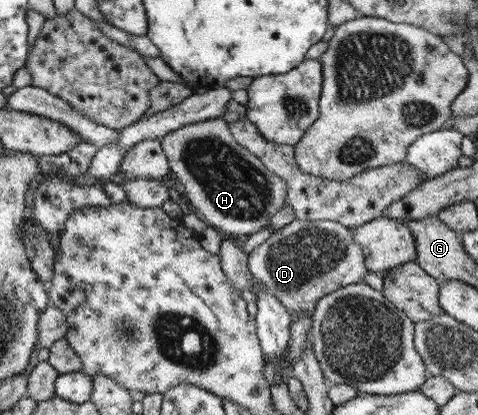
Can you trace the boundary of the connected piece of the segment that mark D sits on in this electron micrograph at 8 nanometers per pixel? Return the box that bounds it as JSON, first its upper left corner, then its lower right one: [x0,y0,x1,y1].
[248,219,368,318]

